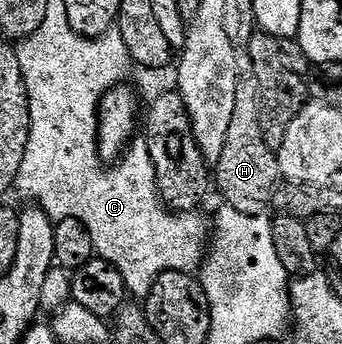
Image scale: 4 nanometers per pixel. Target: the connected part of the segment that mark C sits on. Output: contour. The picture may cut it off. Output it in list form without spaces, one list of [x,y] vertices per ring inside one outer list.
[[[147,139],[131,141],[119,161],[119,169],[120,172],[112,172],[108,180],[96,180],[96,184],[92,184],[92,200],[48,200],[48,204],[60,204],[60,208],[64,208],[64,219],[77,219],[86,228],[95,255],[116,268],[129,297],[143,302],[148,299],[154,282],[164,272],[195,273],[199,269],[210,243],[210,224],[199,216],[199,211],[173,210],[166,206],[156,180],[156,165],[148,153]]]

